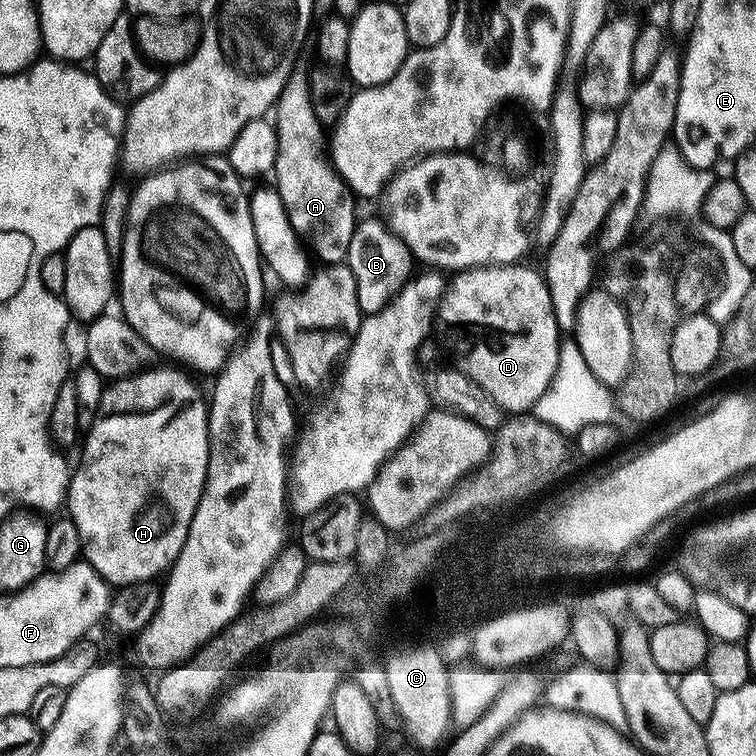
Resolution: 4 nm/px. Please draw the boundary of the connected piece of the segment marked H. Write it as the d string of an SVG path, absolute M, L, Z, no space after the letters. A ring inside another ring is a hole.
M168 366L172 368L160 368L154 372L153 370L145 370L143 372L139 372L134 376L125 376L122 380L117 380L111 386L105 387L104 389L104 397L102 398L102 402L100 403L100 411L98 415L95 417L96 420L92 424L92 429L87 429L86 439L83 441L84 444L84 453L80 456L80 464L81 468L71 473L68 486L66 489L66 510L67 515L72 518L74 525L77 526L78 534L80 535L80 542L82 545L82 556L83 559L91 566L91 568L96 571L96 573L103 578L103 580L108 581L109 585L112 586L123 586L126 584L140 584L143 580L151 580L153 578L159 577L159 572L163 570L167 564L172 564L176 559L179 558L180 552L181 554L185 551L184 543L186 542L186 538L188 537L188 531L190 530L190 522L194 518L194 510L198 506L198 502L200 501L200 495L202 494L202 490L204 489L204 479L206 478L206 474L208 473L208 410L209 405L206 403L205 397L204 400L200 397L200 392L198 389L192 385L193 377L189 375L187 371L181 370L176 366Z

